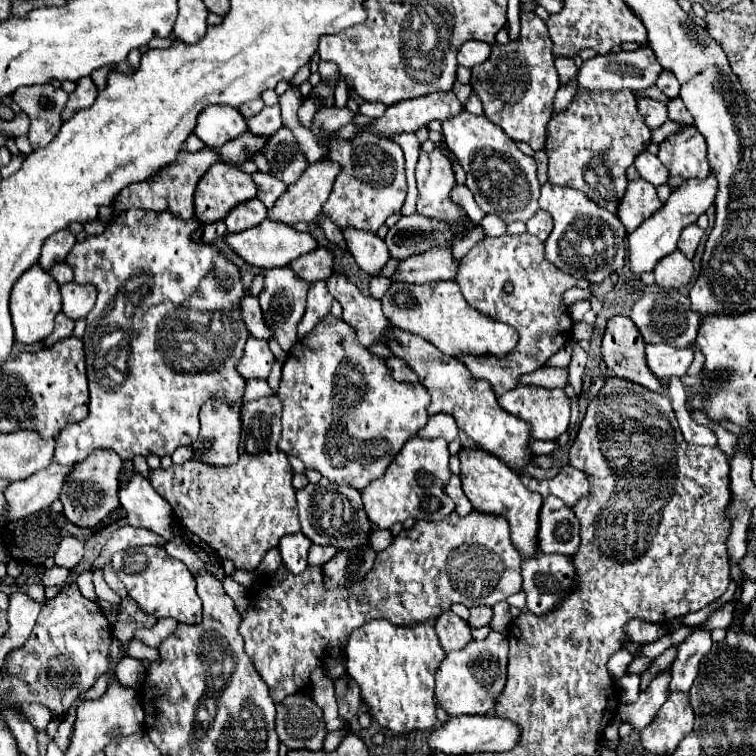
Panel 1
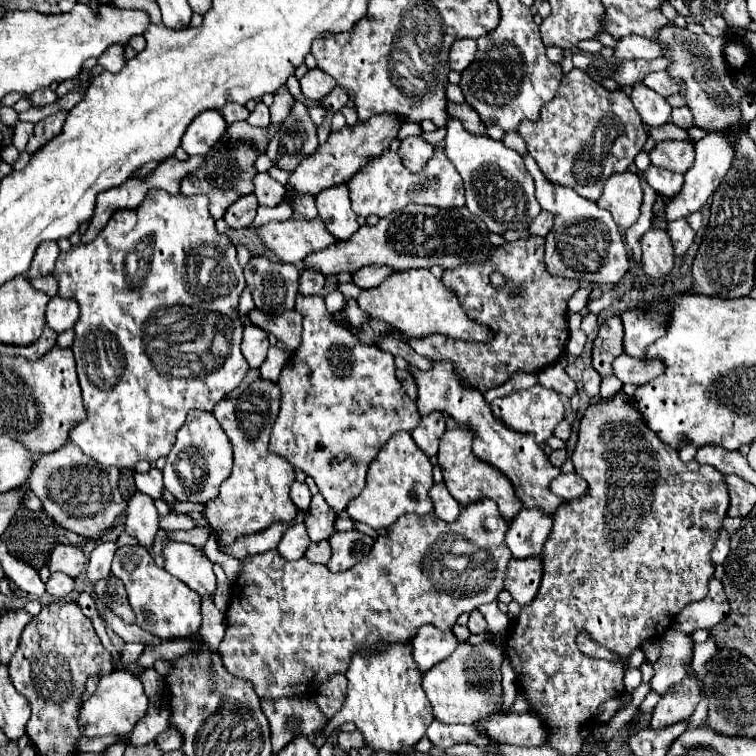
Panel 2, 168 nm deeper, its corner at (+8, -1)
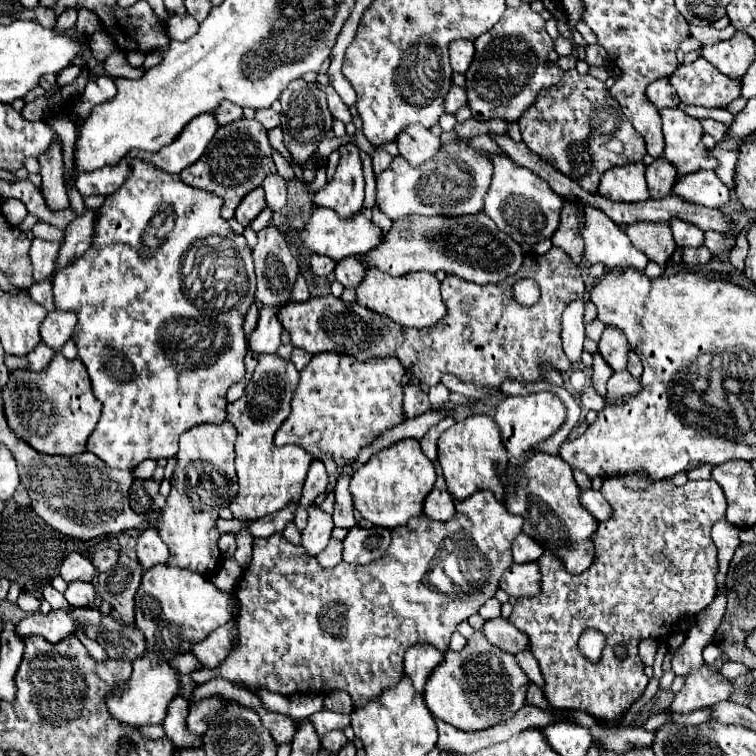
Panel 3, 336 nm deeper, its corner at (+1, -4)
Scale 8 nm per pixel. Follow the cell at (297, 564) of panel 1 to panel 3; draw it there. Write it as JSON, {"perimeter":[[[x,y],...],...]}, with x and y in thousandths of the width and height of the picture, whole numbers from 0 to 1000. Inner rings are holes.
{"perimeter":[[[410,669],[407,680],[410,680],[407,693],[399,701],[399,722],[410,735],[418,735],[434,722],[442,693],[439,693],[439,683],[429,680],[421,669]]]}

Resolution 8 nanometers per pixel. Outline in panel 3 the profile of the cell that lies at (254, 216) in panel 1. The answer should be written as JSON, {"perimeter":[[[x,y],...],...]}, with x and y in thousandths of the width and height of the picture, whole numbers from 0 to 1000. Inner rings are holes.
{"perimeter":[[[339,249],[336,254],[331,254],[331,257],[317,267],[317,272],[312,275],[312,286],[310,286],[310,288],[312,288],[320,299],[328,299],[349,275],[352,275],[349,251],[347,251],[347,249]]]}

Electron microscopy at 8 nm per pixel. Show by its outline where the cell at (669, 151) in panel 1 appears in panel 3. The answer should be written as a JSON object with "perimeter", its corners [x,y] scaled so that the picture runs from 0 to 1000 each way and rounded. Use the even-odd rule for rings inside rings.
{"perimeter":[[[865,212],[857,222],[854,222],[854,241],[857,241],[857,254],[860,262],[873,265],[878,259],[884,259],[889,254],[889,246],[897,235],[897,228],[892,222],[892,217],[886,217],[884,212]]]}

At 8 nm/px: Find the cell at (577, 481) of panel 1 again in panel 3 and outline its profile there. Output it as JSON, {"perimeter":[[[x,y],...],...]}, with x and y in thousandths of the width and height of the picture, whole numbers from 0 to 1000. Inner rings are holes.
{"perimeter":[[[778,646],[778,648],[770,648],[770,651],[767,651],[767,667],[770,667],[791,690],[807,685],[807,677],[810,677],[807,667],[804,667],[804,664],[799,661],[799,656],[796,656],[791,648],[786,648],[786,646]]]}

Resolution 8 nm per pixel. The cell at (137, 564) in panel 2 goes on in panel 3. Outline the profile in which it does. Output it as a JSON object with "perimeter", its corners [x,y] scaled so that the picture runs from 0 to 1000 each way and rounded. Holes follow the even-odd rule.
{"perimeter":[[[206,746],[190,754],[188,772],[180,783],[180,831],[193,841],[193,868],[175,876],[177,889],[172,899],[161,902],[161,907],[151,907],[140,918],[140,937],[148,950],[177,963],[190,958],[214,958],[222,929],[235,918],[233,889],[220,876],[233,865],[249,862],[254,852],[270,847],[312,812],[312,788],[291,783],[272,762],[220,746]]]}

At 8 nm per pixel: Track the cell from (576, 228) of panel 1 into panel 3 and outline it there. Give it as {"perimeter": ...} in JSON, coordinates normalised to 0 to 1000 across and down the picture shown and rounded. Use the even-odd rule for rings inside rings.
{"perimeter":[[[743,262],[743,265],[746,265],[746,270],[757,270],[757,272],[767,275],[772,283],[772,296],[765,302],[765,312],[772,320],[770,347],[778,347],[780,352],[796,349],[799,360],[817,360],[817,362],[825,362],[833,354],[839,354],[841,360],[849,360],[854,354],[857,339],[852,339],[852,333],[839,328],[839,323],[833,320],[828,307],[812,291],[807,291],[796,278],[791,278],[780,270],[772,270],[767,262]]]}

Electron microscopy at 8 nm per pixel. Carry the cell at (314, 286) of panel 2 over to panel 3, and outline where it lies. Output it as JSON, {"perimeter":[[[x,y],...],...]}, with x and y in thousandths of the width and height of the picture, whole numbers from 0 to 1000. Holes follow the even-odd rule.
{"perimeter":[[[413,339],[410,344],[410,357],[423,368],[431,368],[434,362],[439,362],[442,354],[444,354],[444,347],[431,339]]]}

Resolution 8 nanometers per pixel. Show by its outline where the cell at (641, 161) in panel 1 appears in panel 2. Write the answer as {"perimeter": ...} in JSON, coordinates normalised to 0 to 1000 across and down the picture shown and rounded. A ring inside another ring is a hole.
{"perimeter":[[[858,221],[856,229],[856,242],[874,258],[874,261],[890,261],[893,255],[901,253],[903,247],[903,231],[901,229],[888,229],[880,224]]]}

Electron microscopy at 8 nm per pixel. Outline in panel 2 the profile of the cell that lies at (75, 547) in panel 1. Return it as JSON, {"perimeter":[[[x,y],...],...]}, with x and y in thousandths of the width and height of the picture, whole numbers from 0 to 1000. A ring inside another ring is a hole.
{"perimeter":[[[75,721],[67,731],[65,753],[67,753],[67,758],[83,755],[94,763],[102,763],[110,755],[112,745],[115,745],[115,739],[112,739],[112,734],[104,724],[99,724],[99,721]]]}

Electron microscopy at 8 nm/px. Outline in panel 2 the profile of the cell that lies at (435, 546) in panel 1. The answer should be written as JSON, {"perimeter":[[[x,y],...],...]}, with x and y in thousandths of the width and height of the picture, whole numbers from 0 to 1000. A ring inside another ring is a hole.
{"perimeter":[[[631,663],[628,668],[615,668],[610,671],[610,681],[604,684],[602,692],[589,692],[583,687],[578,687],[573,679],[565,681],[536,681],[528,684],[507,708],[499,710],[491,731],[475,742],[475,747],[470,747],[467,753],[459,753],[454,758],[438,758],[430,747],[414,747],[409,745],[403,737],[393,739],[393,742],[374,742],[374,737],[369,737],[366,726],[343,731],[343,734],[332,734],[321,739],[321,753],[319,761],[313,763],[313,769],[308,771],[308,790],[300,806],[300,835],[298,835],[298,845],[290,853],[290,866],[295,872],[295,882],[313,898],[327,898],[329,903],[335,903],[335,911],[343,922],[348,925],[372,925],[372,922],[390,922],[390,919],[409,919],[417,917],[417,911],[433,901],[438,893],[443,890],[456,890],[464,869],[470,864],[504,864],[509,853],[520,853],[520,851],[538,851],[544,848],[544,843],[549,843],[552,832],[562,824],[575,827],[578,832],[597,832],[604,821],[604,816],[610,811],[620,811],[626,806],[631,806],[639,798],[649,798],[657,792],[657,784],[665,779],[665,766],[668,766],[668,755],[671,755],[671,745],[676,739],[676,731],[668,721],[668,705],[673,700],[673,689],[665,687],[657,676],[657,668],[652,663]],[[602,716],[626,716],[626,739],[620,734],[615,734],[618,729],[610,726],[610,721],[604,721]]]}

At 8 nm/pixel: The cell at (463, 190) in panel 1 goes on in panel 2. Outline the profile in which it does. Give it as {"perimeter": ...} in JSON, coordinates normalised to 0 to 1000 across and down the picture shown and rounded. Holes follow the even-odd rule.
{"perimeter":[[[583,194],[575,197],[570,205],[570,213],[560,221],[557,229],[544,229],[538,221],[533,221],[528,205],[517,197],[512,197],[504,208],[491,210],[464,239],[459,239],[462,255],[464,255],[464,269],[467,279],[478,287],[499,284],[499,287],[512,287],[520,279],[528,279],[538,274],[541,269],[552,271],[573,271],[583,276],[594,274],[612,274],[615,271],[615,258],[612,258],[612,237],[607,234],[604,224],[597,218],[591,205],[586,202]]]}

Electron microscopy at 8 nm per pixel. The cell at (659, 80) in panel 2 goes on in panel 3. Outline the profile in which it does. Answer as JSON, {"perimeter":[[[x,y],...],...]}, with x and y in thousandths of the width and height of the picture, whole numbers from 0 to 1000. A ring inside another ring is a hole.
{"perimeter":[[[931,77],[897,87],[886,101],[886,114],[902,138],[958,143],[963,135],[979,130],[979,108],[966,106]]]}

